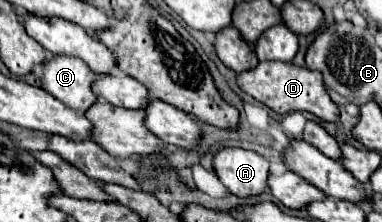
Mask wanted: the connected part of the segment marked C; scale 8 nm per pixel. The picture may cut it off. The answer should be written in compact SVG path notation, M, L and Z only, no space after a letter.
M56 54L42 64L42 88L72 110L84 112L96 102L90 90L94 78L96 74L76 56Z

